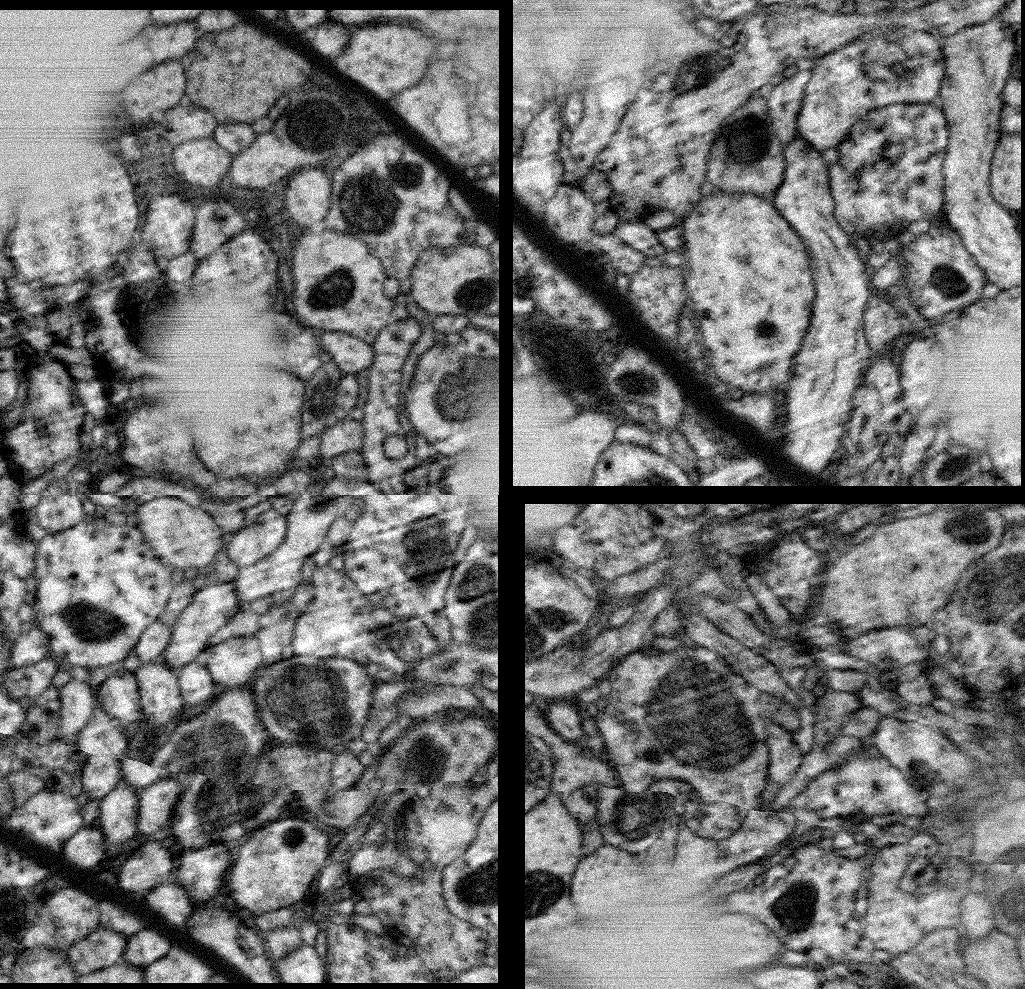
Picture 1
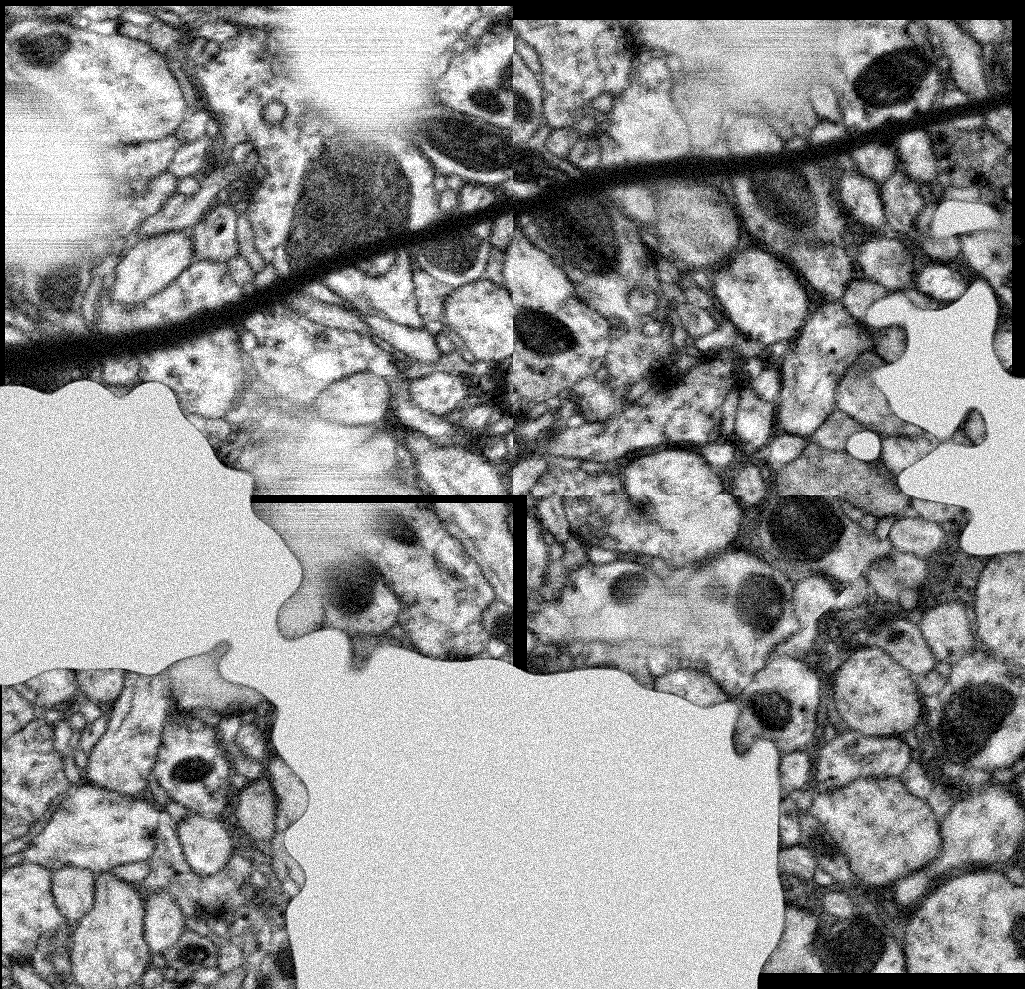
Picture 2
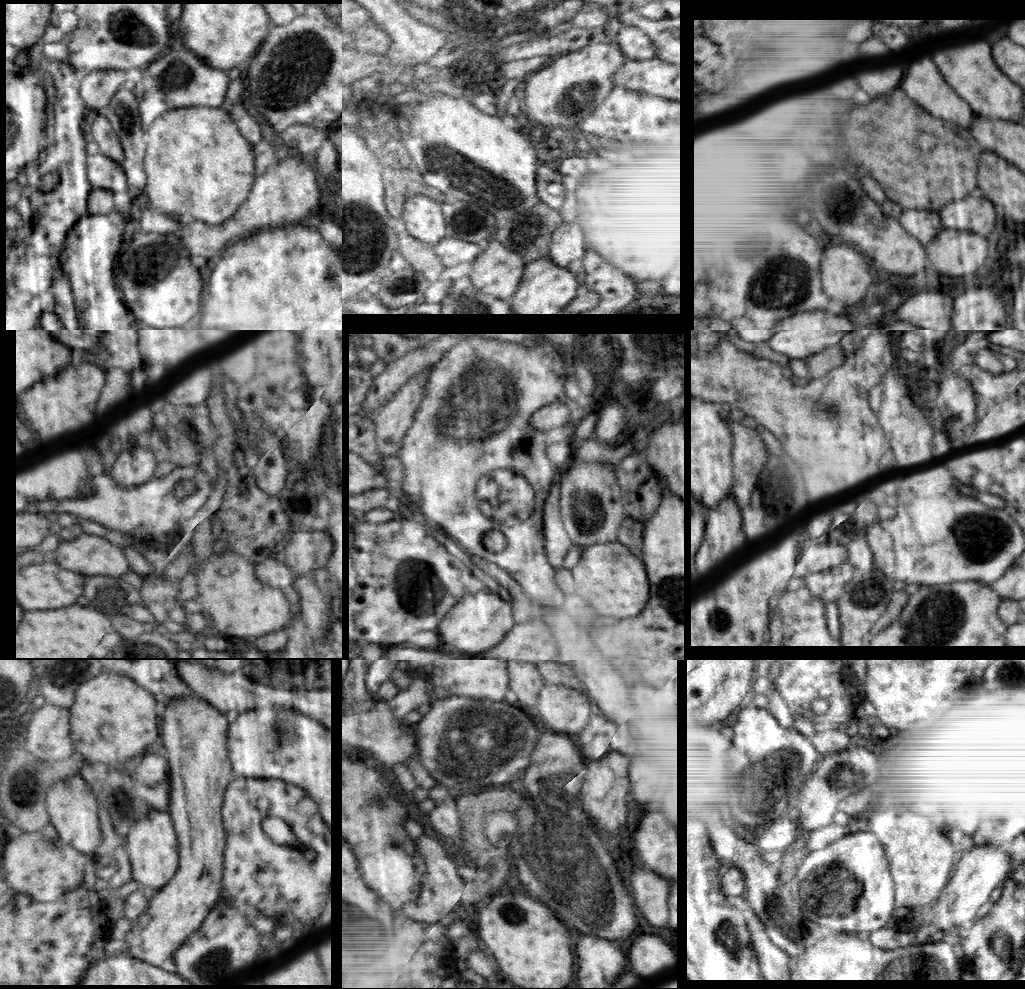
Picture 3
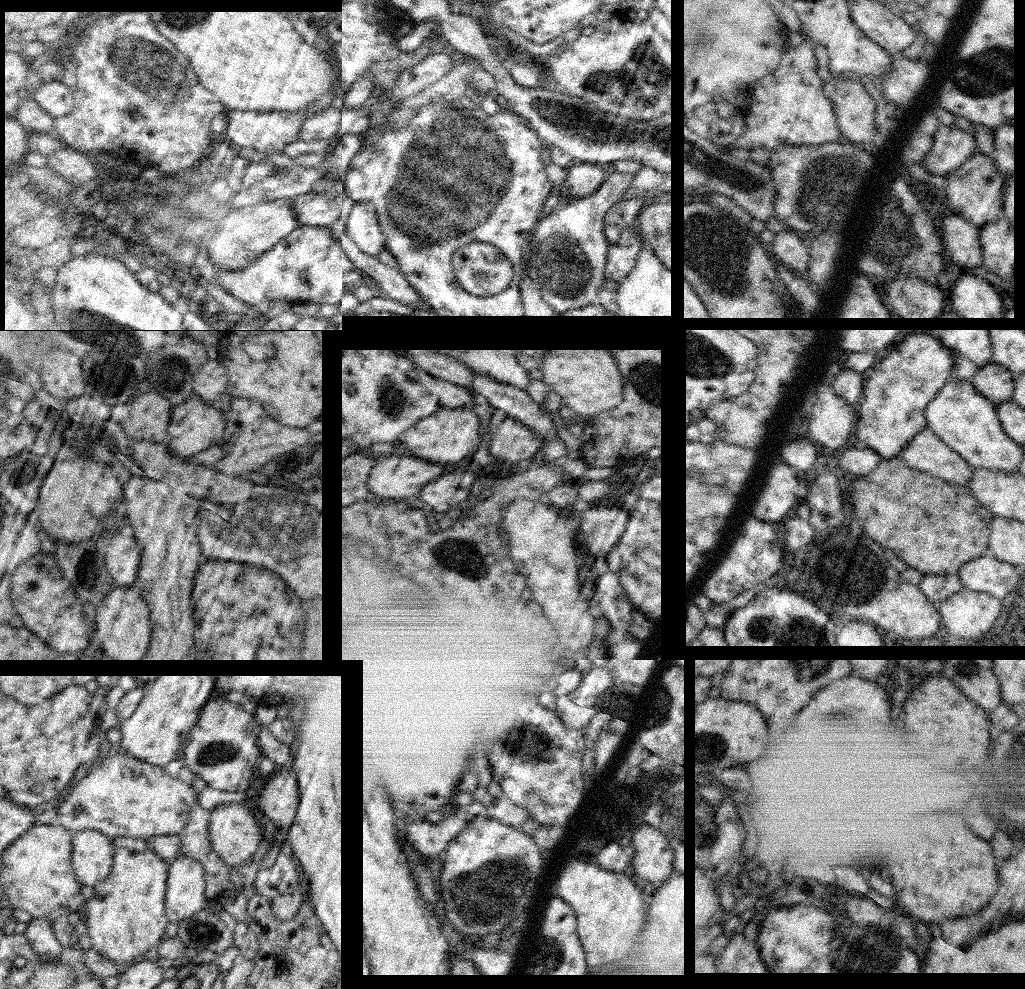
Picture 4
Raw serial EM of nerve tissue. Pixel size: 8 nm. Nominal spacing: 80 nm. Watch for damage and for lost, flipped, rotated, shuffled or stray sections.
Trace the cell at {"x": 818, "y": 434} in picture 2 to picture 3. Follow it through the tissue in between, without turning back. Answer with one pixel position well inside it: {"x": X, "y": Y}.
{"x": 923, "y": 83}

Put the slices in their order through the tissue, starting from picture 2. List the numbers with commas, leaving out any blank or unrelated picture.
2, 4, 1, 3

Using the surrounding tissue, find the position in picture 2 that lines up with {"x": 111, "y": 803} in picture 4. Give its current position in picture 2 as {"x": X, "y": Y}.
{"x": 83, "y": 834}

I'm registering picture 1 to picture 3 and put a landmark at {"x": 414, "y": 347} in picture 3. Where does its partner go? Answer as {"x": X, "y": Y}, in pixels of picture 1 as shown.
{"x": 765, "y": 667}

